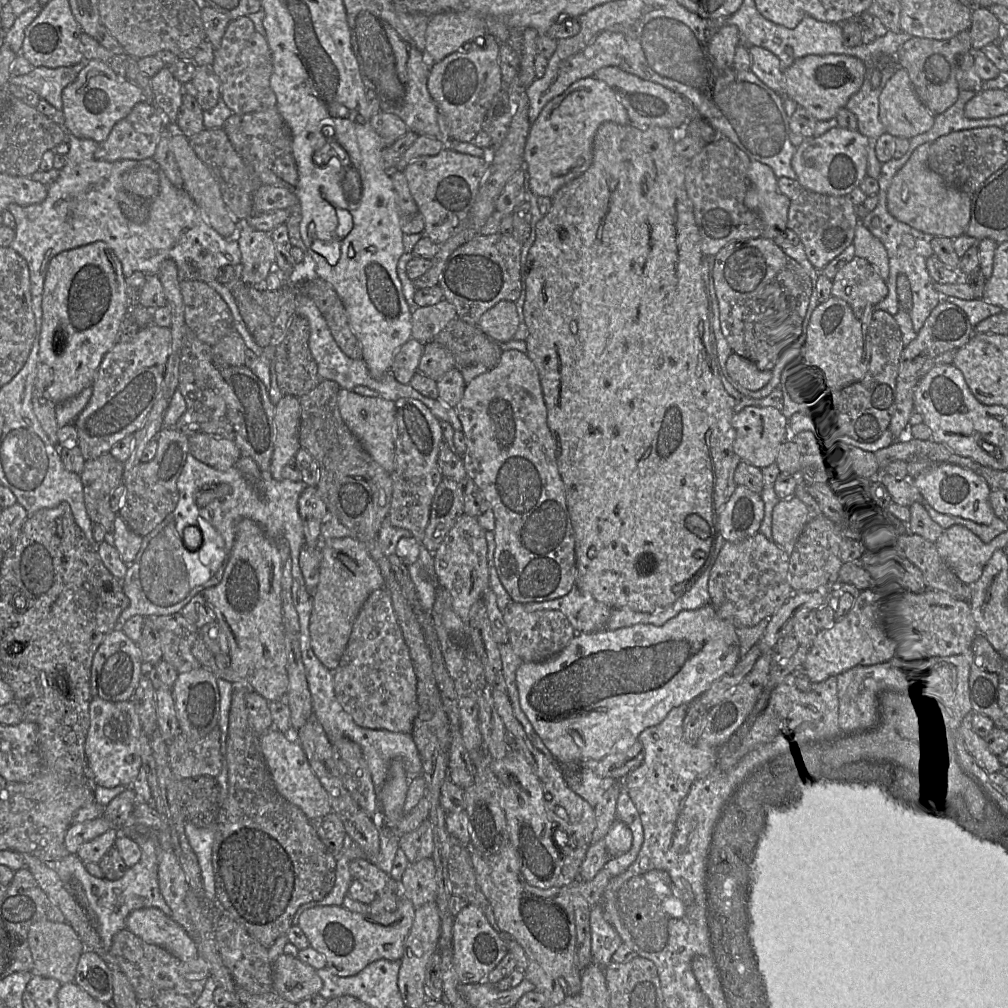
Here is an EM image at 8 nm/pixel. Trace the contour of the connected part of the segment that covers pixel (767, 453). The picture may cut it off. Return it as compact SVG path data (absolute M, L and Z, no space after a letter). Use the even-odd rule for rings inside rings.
M745 407L733 415L732 425L735 429L734 452L742 461L760 469L776 463L780 446L791 438L789 419L775 407Z

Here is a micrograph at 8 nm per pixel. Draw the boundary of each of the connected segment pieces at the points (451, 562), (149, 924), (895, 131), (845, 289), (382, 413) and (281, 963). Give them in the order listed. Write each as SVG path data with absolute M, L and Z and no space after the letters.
M463 514L433 554L438 585L449 592L452 609L464 622L472 606L490 588L485 533L475 517Z
M158 908L132 911L127 917L126 928L145 942L163 947L181 960L199 955L196 943L186 930Z
M896 68L880 93L879 119L886 133L908 140L934 124L935 117L918 99L904 68Z
M855 256L831 280L831 296L845 301L857 317L865 307L882 301L888 293L885 281L865 259Z
M340 389L337 396L340 415L369 455L388 473L394 469L396 441L396 408L393 401L371 398Z
M289 954L277 957L272 972L273 991L294 1004L319 994L323 985L316 969Z

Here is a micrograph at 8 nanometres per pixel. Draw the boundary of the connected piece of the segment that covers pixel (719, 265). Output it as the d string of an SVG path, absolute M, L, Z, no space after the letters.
M773 239L731 241L715 255L713 286L719 304L721 331L734 353L752 361L760 370L773 370L787 350L803 312L808 286L812 285L801 266L784 254Z

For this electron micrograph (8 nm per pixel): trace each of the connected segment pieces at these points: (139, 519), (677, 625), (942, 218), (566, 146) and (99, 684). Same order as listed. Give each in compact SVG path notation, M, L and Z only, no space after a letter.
M163 427L157 437L158 448L149 462L141 462L123 480L126 491L118 515L137 535L144 537L153 531L175 509L179 494L177 479L189 453L188 437L175 427Z
M705 605L696 610L685 610L669 619L661 626L637 624L617 630L606 630L595 633L576 633L567 646L556 656L543 662L523 662L516 671L516 684L522 711L531 723L534 732L539 736L554 760L564 771L576 771L582 768L581 762L599 761L611 753L623 752L637 741L638 736L647 728L659 724L667 714L680 705L688 705L698 699L713 682L729 673L737 665L740 657L739 639L736 628L727 620L720 618L712 605Z
M931 143L918 146L894 175L888 187L888 212L899 222L935 237L955 239L965 235L971 215L971 196L946 185L927 165Z
M586 77L571 84L562 94L551 99L530 124L524 147L524 171L529 190L536 196L552 198L559 188L580 176L591 165L593 159L593 139L598 126L611 121L621 125L630 123L626 109L613 89L596 77Z
M115 629L104 638L93 657L90 675L92 696L108 702L129 701L143 675L145 665L137 644L121 629Z

